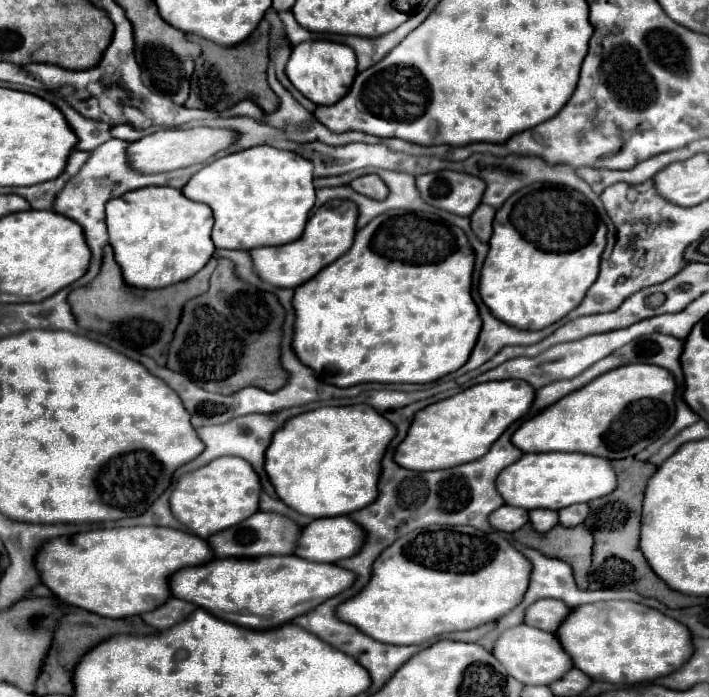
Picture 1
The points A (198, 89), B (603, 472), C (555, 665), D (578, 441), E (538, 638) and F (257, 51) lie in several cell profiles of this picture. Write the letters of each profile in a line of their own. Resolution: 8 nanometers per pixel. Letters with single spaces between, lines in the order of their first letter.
A F
B
C E
D

